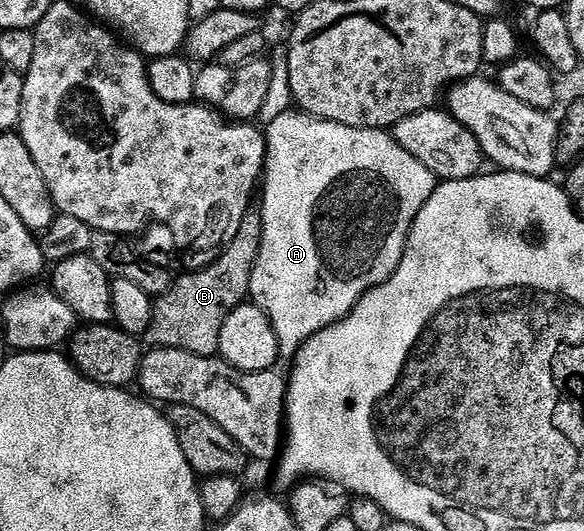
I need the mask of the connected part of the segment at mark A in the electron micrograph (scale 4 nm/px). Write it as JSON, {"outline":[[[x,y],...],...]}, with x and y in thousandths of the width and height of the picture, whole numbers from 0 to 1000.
{"outline":[[[503,207],[505,211],[485,211],[479,218],[471,218],[464,226],[464,235],[455,235],[454,254],[457,260],[457,298],[461,307],[454,316],[454,352],[447,362],[447,377],[450,369],[450,399],[447,397],[447,412],[450,418],[450,448],[443,456],[443,484],[437,490],[437,505],[430,510],[430,548],[426,552],[428,563],[435,571],[442,573],[452,588],[457,589],[457,597],[464,601],[464,610],[471,618],[473,629],[478,633],[479,650],[486,657],[502,655],[510,657],[514,652],[526,648],[527,642],[538,638],[546,625],[558,623],[560,618],[567,618],[580,603],[591,601],[599,588],[608,582],[608,574],[613,573],[615,563],[634,550],[644,535],[656,535],[663,529],[678,508],[683,505],[683,497],[690,492],[690,476],[697,471],[697,456],[704,443],[704,427],[711,422],[711,412],[717,409],[717,397],[731,384],[731,375],[745,363],[748,352],[748,333],[745,326],[736,324],[733,316],[721,305],[714,305],[714,298],[707,298],[707,290],[700,290],[690,277],[678,267],[675,254],[668,247],[654,241],[606,241],[604,237],[591,237],[589,234],[579,234],[577,230],[563,230],[553,226],[546,218],[531,218],[529,213],[517,207]]]}

